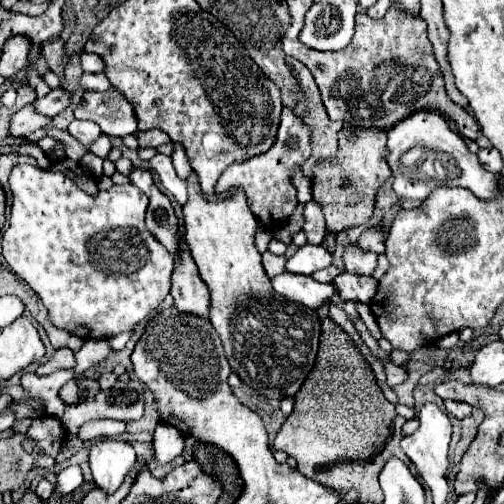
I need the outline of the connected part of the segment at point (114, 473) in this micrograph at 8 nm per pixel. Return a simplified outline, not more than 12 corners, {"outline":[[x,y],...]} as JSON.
{"outline":[[103,439],[89,449],[93,481],[115,493],[137,461],[121,439]]}

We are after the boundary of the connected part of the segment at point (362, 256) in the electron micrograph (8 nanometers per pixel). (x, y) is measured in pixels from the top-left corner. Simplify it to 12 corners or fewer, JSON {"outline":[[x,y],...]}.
{"outline":[[357,245],[343,249],[345,271],[371,275],[377,253],[359,251]]}

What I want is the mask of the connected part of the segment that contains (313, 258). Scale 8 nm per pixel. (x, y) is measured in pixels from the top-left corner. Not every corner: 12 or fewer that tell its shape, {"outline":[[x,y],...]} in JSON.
{"outline":[[303,245],[287,259],[287,271],[311,275],[331,265],[321,245]]}

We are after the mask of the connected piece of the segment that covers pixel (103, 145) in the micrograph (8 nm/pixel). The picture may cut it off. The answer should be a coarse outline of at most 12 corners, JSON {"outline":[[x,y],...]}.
{"outline":[[103,133],[91,143],[89,153],[105,159],[111,151],[111,139]]}

